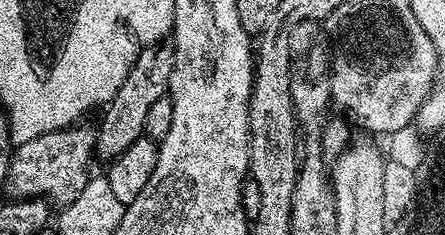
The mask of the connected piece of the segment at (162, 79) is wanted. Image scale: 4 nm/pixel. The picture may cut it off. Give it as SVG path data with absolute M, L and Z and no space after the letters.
M169 39L160 40L157 44L140 50L136 62L132 62L132 70L128 70L128 78L124 78L124 86L116 90L116 94L101 113L102 121L96 124L94 150L99 161L114 160L124 154L124 150L128 150L132 142L144 135L144 121L148 118L148 109L170 91L173 65L174 46Z

